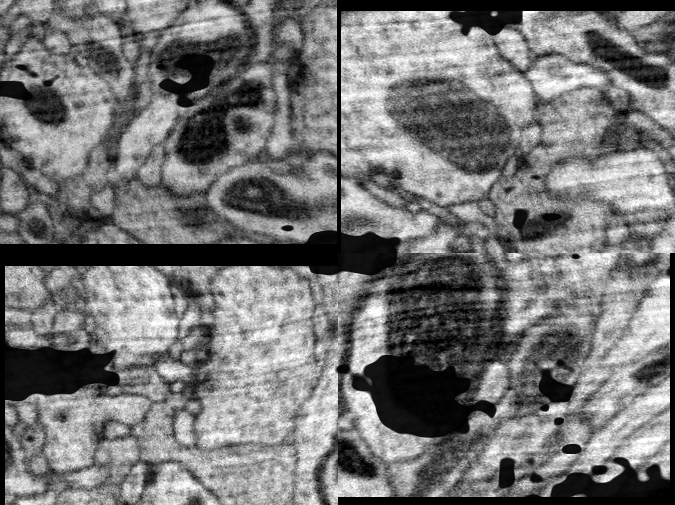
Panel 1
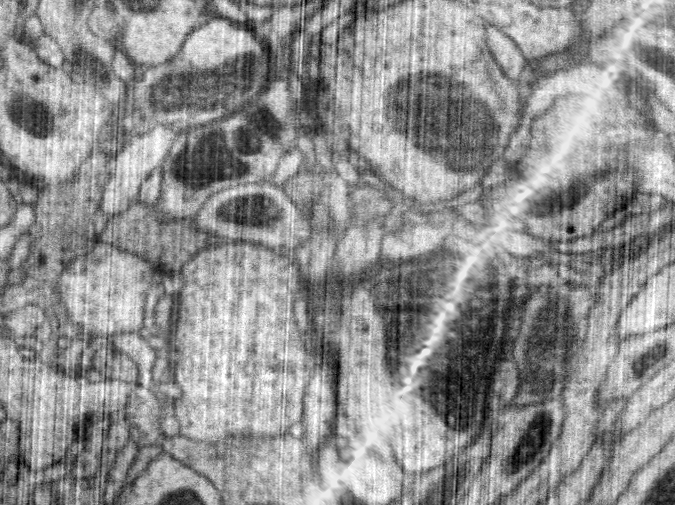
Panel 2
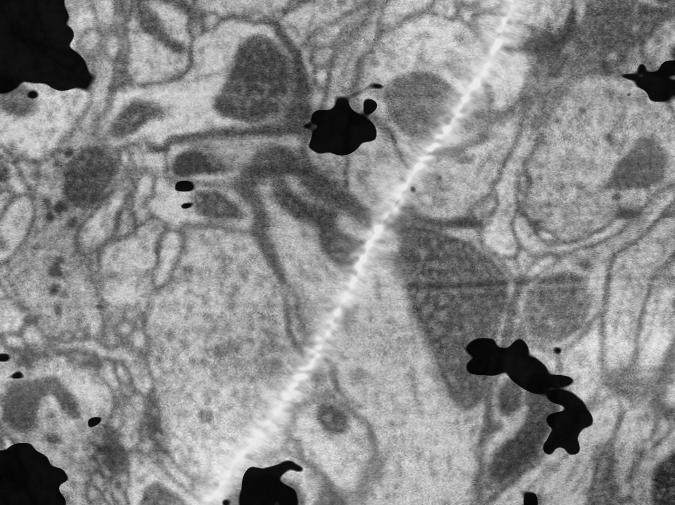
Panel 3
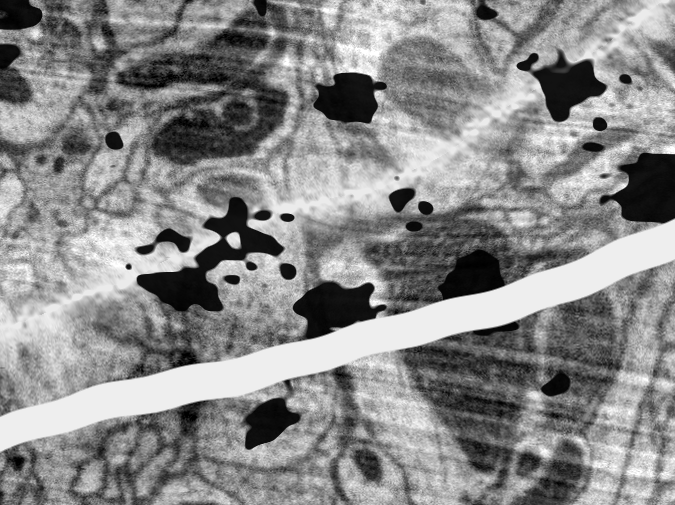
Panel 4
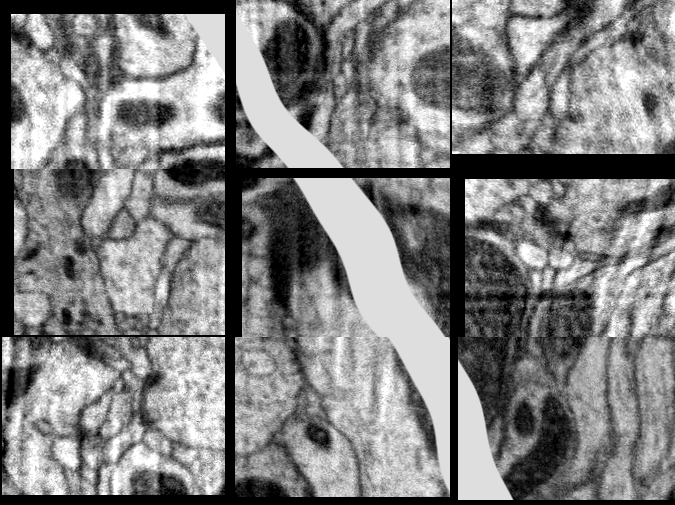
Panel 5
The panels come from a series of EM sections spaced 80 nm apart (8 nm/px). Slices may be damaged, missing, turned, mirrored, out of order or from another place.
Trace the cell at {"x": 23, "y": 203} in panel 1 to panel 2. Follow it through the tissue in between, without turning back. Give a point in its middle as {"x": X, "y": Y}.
{"x": 5, "y": 206}

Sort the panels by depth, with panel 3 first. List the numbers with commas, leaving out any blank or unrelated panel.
3, 5, 4, 2, 1

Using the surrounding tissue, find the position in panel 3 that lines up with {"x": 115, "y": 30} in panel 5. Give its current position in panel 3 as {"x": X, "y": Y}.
{"x": 124, "y": 37}

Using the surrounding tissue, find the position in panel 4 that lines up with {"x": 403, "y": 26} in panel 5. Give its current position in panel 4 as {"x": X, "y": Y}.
{"x": 375, "y": 10}

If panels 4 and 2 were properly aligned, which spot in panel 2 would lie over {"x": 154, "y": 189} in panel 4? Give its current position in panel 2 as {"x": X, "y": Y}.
{"x": 163, "y": 215}

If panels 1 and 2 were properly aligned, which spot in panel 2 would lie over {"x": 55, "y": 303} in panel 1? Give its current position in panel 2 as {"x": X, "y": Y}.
{"x": 23, "y": 297}

